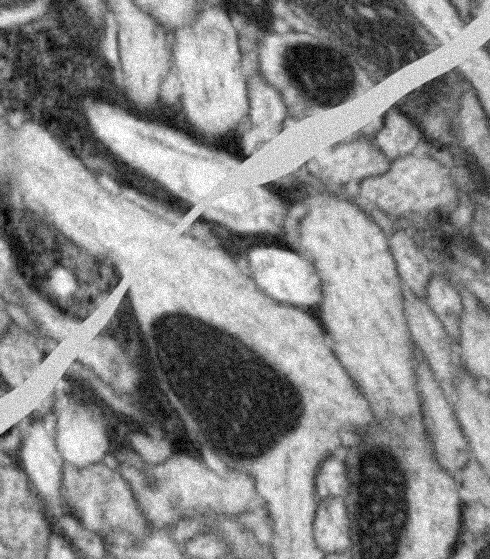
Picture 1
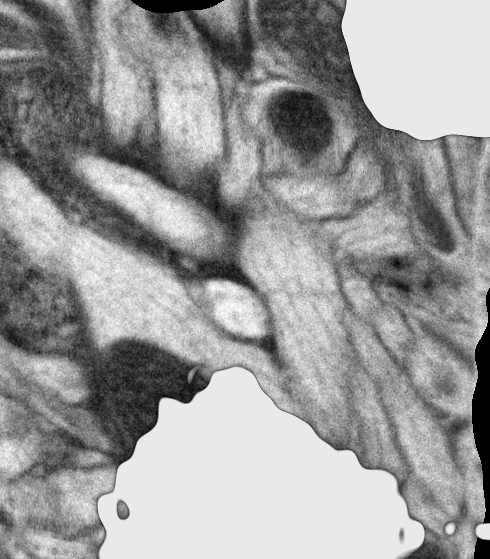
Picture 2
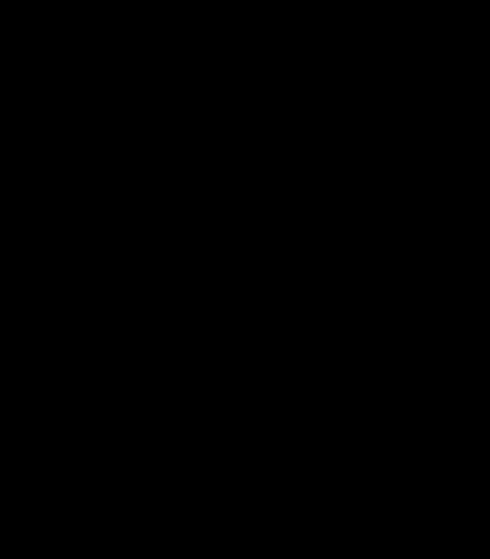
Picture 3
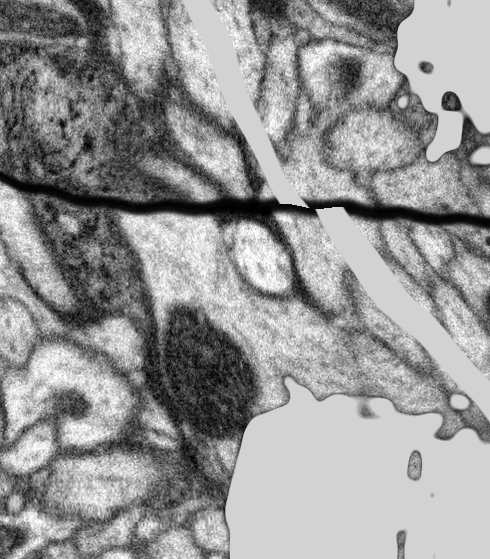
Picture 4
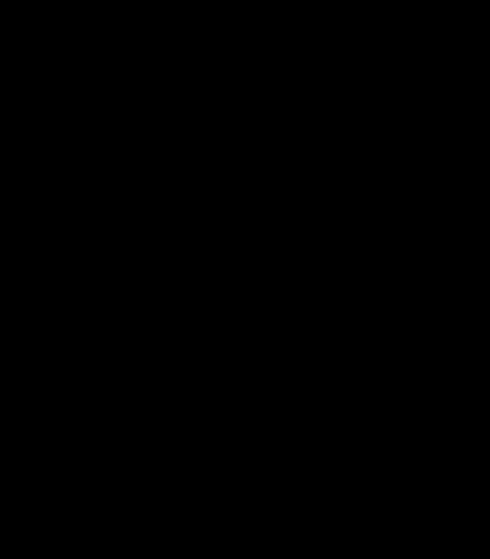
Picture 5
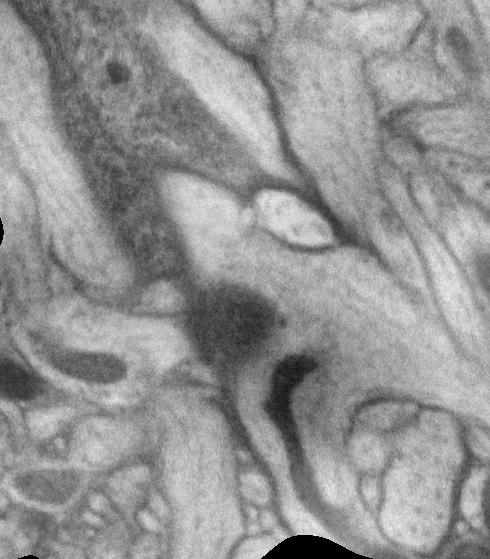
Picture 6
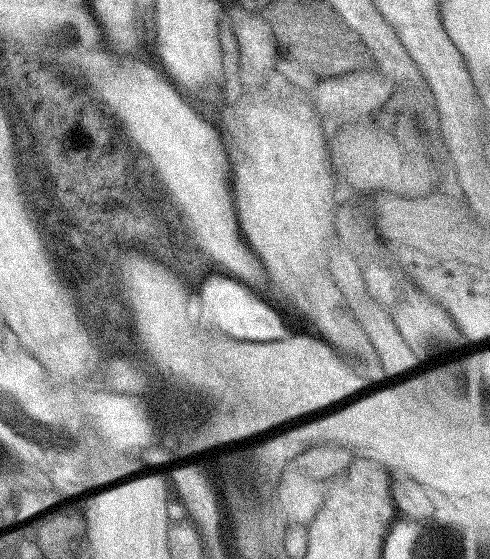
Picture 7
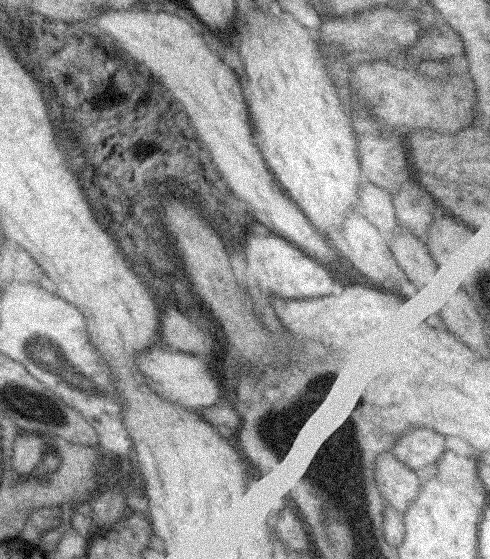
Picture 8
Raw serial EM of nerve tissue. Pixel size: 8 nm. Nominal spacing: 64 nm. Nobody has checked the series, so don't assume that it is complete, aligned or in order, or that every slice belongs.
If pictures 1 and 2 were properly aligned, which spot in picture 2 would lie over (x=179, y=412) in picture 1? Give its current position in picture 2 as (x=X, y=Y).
(x=116, y=427)

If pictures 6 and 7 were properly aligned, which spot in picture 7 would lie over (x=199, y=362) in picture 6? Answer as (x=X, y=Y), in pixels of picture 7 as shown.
(x=149, y=447)

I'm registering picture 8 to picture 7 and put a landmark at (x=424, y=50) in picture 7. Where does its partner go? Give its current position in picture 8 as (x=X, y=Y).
(x=451, y=1)

